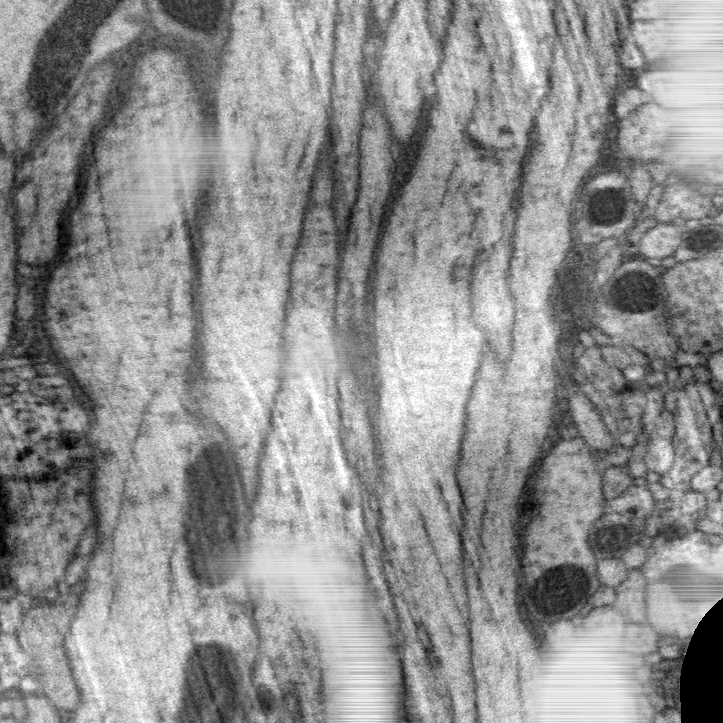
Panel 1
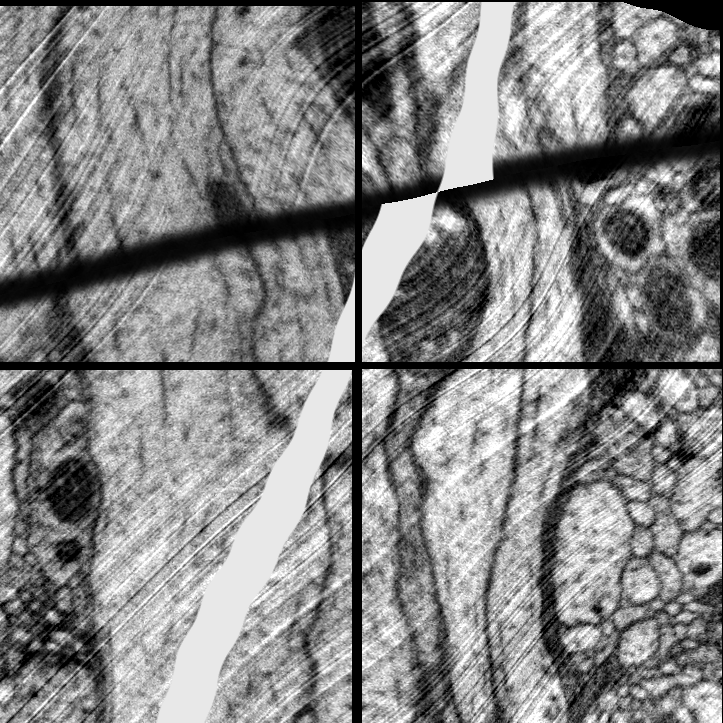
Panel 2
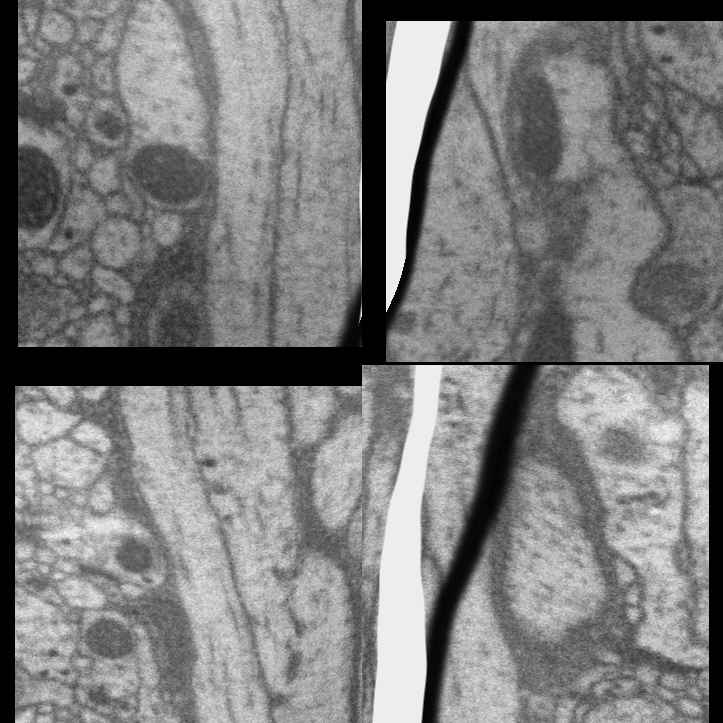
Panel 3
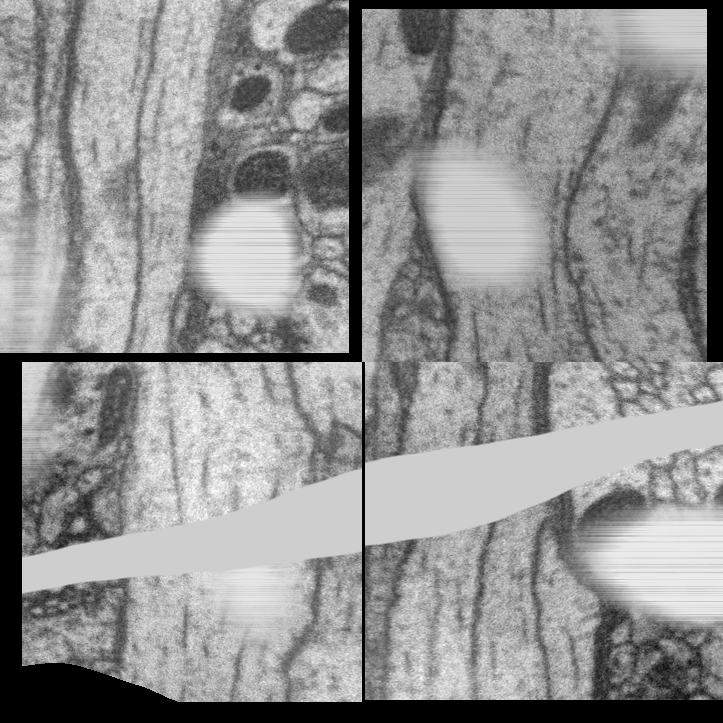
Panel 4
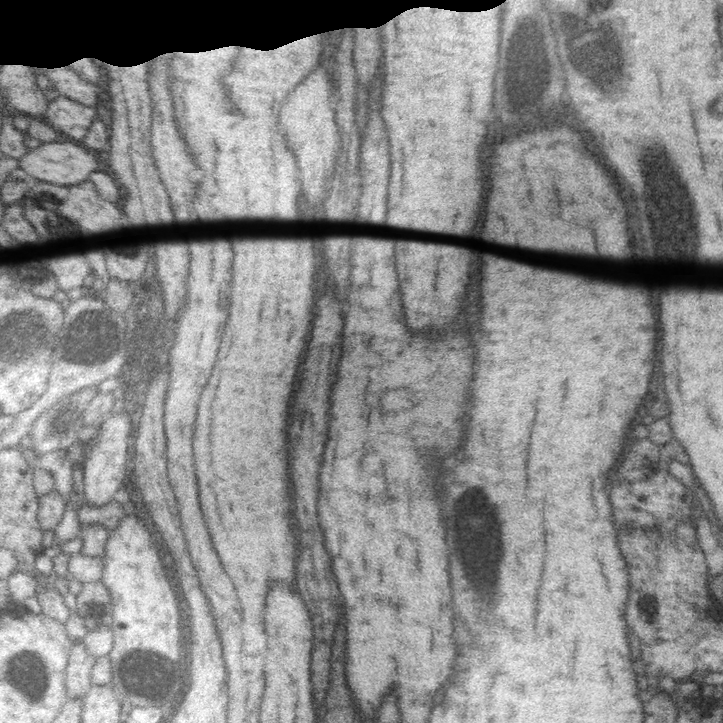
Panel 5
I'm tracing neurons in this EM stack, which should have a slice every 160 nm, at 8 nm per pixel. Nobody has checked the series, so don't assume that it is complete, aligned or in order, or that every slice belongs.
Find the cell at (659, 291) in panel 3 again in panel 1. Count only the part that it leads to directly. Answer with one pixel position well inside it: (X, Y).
(42, 634)

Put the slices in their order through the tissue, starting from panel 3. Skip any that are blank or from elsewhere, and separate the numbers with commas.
3, 1, 5, 4, 2

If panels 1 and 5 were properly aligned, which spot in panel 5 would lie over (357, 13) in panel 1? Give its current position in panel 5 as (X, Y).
(359, 132)

